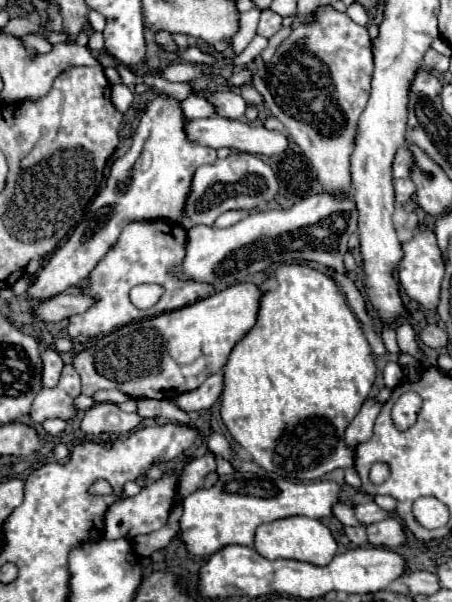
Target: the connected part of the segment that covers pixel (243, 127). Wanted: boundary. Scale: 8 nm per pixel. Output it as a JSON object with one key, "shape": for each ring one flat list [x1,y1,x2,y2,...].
{"shape":[[197,118,197,120,187,120,187,126,183,128,187,130,187,138,191,138,191,142,199,142,201,146,211,146,213,150,219,148,231,148,237,152,247,152,247,154,265,154,265,156,273,156,273,154,281,154,287,150,287,136,281,132,271,132,263,126,251,126,247,122,241,120,229,120,229,118]]}

